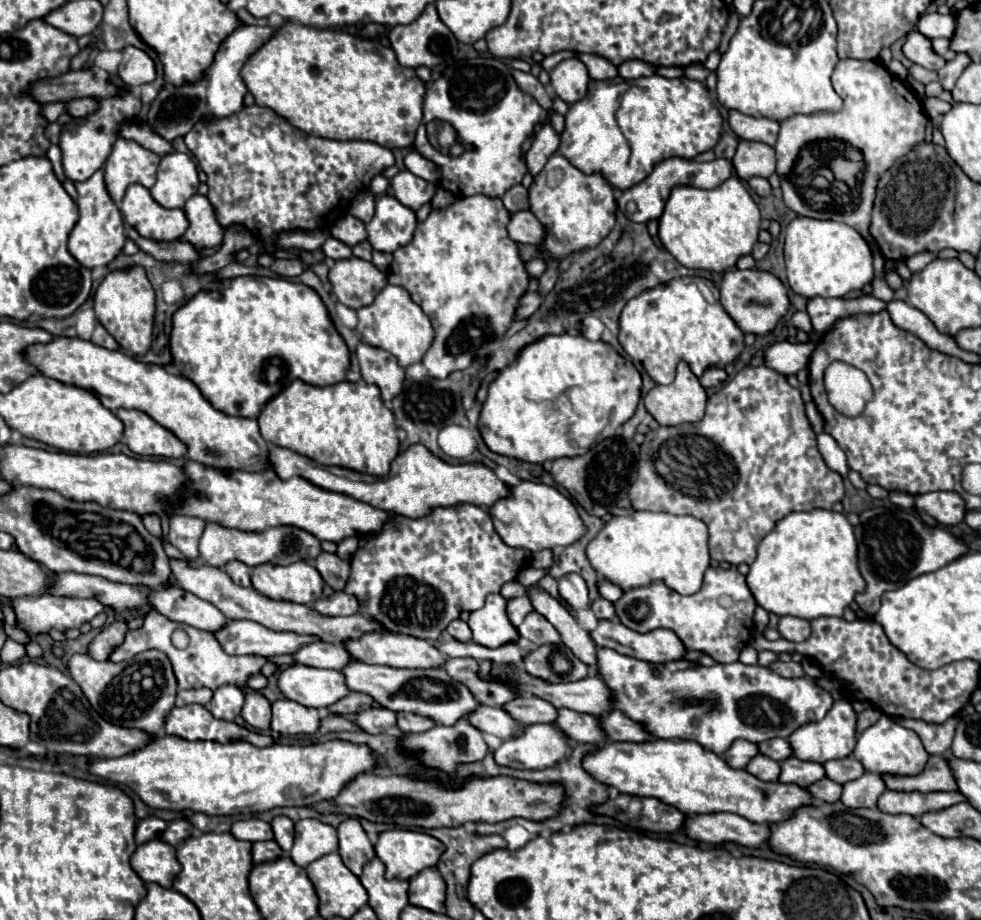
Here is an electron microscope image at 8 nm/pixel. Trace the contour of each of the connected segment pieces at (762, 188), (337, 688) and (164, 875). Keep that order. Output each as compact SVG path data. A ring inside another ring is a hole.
M750 178L748 184L758 196L770 196L770 184L766 178Z
M300 664L280 670L278 688L288 700L308 708L328 708L348 694L344 676L338 670L322 670Z
M150 840L136 848L132 868L144 882L172 888L172 880L180 872L180 862L176 860L176 850L170 844L164 844L164 840Z

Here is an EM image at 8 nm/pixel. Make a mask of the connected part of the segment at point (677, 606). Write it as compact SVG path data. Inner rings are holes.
M708 568L700 592L692 596L682 596L664 582L654 580L648 586L624 592L614 606L620 622L636 632L668 628L682 638L688 650L702 650L716 662L736 662L740 650L750 640L756 600L746 584L746 578L736 568Z

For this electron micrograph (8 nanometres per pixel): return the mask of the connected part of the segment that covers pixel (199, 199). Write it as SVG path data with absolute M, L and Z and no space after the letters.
M196 194L192 196L186 206L186 216L190 220L190 228L182 236L182 240L192 242L196 248L216 248L222 244L224 228L216 220L216 210L212 208L208 196Z

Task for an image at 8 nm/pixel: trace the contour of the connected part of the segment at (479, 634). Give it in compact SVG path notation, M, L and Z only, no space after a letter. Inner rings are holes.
M488 594L486 604L470 614L468 626L474 642L486 648L500 648L500 644L516 642L518 628L506 616L506 600L500 594Z

